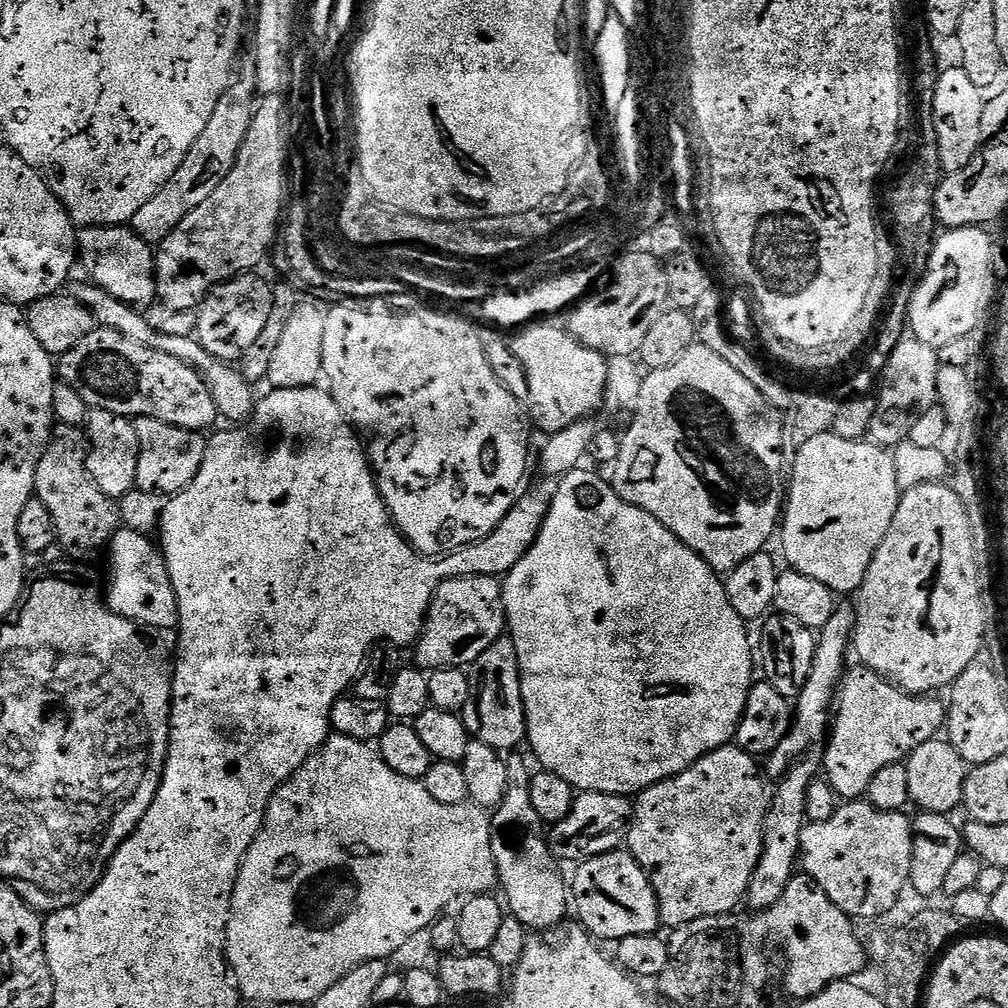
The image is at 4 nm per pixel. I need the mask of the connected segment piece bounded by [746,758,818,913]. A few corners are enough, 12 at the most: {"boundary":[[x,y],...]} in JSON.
{"boundary":[[818,764],[779,777],[746,904],[765,912],[797,875]]}

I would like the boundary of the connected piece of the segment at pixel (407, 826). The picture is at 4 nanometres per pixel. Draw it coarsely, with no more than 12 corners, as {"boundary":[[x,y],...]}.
{"boundary":[[333,734],[273,794],[226,934],[311,1005],[497,884],[492,822]]}

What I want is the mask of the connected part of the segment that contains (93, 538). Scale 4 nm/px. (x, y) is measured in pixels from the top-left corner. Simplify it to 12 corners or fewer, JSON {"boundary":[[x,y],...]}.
{"boundary":[[57,423],[35,495],[73,561],[122,521],[88,469],[88,434]]}

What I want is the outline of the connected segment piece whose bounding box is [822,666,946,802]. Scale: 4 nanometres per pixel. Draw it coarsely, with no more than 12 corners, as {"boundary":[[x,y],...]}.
{"boundary":[[849,667],[822,772],[837,797],[937,739],[946,704]]}

